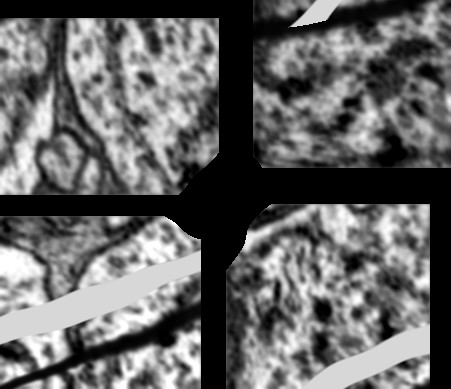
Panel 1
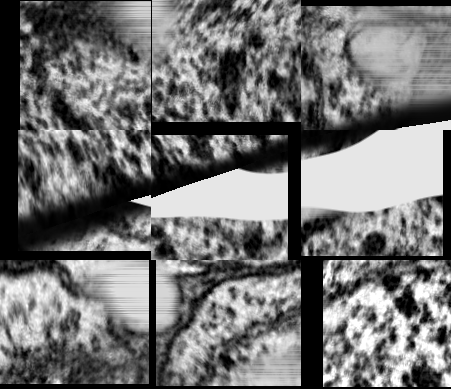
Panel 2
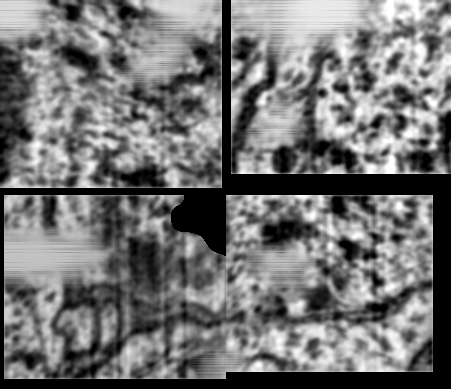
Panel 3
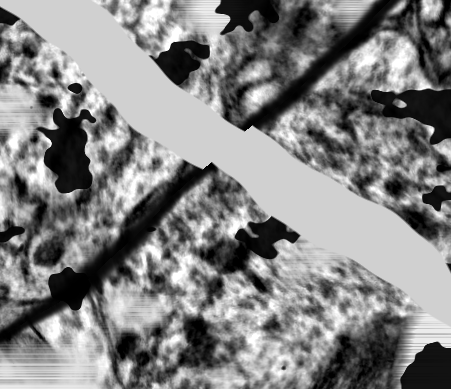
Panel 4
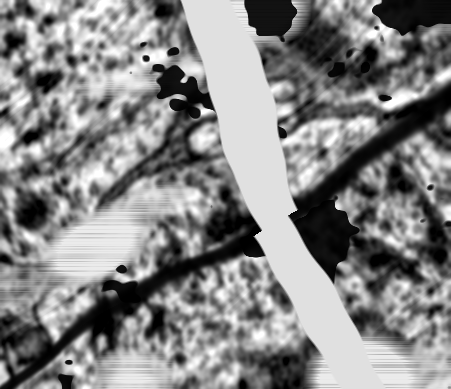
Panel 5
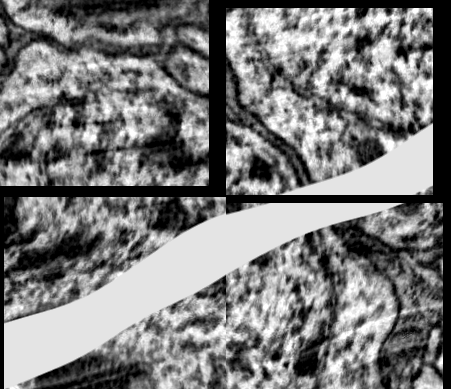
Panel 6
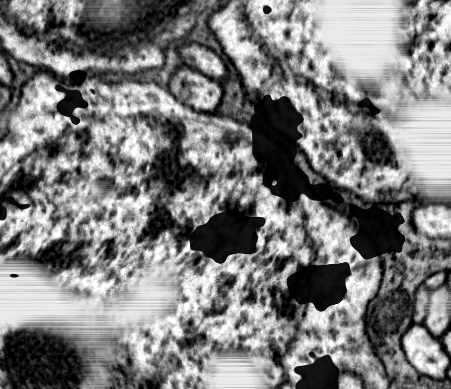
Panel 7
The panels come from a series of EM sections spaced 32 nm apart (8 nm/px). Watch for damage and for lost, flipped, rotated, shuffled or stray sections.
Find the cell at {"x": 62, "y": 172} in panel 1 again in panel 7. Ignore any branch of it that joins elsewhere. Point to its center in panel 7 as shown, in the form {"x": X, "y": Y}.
{"x": 198, "y": 92}

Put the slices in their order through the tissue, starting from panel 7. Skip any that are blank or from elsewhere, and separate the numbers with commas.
7, 6, 5, 4, 3, 2, 1

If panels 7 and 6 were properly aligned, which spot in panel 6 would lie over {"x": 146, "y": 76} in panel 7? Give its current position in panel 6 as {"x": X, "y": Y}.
{"x": 146, "y": 54}

